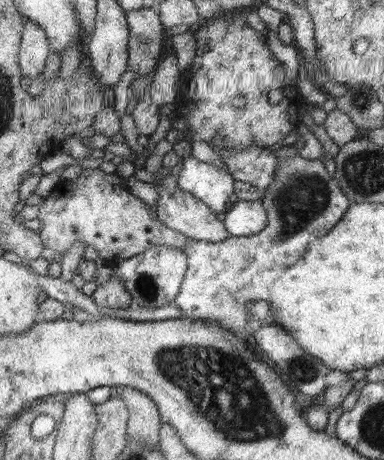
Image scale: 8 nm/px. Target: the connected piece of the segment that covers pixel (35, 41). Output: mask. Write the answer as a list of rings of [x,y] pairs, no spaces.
[[[26,18],[23,20],[20,45],[16,51],[18,53],[18,67],[20,67],[20,87],[22,87],[23,75],[32,80],[42,73],[50,52],[50,42],[46,38],[46,32],[38,24],[32,24]]]

